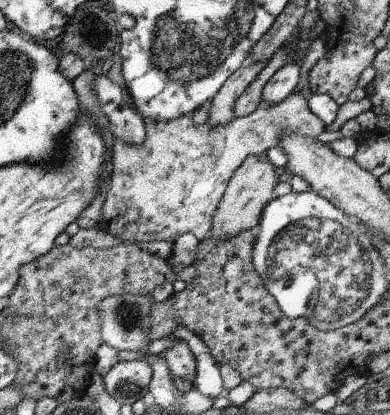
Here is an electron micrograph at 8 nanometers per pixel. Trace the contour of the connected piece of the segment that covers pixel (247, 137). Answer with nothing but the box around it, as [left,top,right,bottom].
[100,91,324,241]

